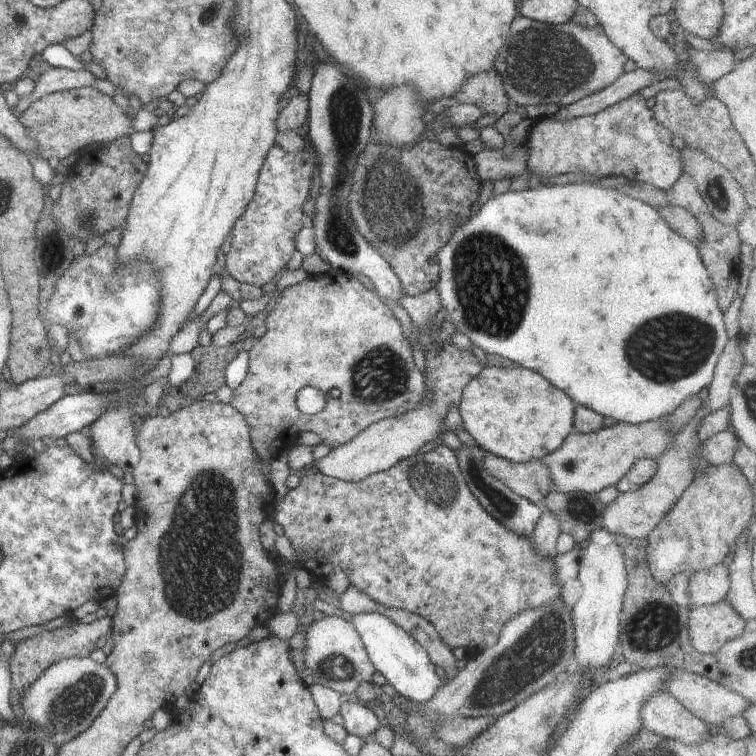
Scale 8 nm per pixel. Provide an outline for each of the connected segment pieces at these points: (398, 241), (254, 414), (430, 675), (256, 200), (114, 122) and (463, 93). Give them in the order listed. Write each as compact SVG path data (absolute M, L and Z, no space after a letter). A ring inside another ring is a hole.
M435 139L422 140L398 149L369 142L358 156L349 194L349 213L360 234L386 259L401 282L403 292L413 297L430 290L438 282L439 248L469 219L478 205L482 180L472 155L461 146L445 147Z
M326 271L320 276L311 275L310 277L302 280L301 282L292 286L286 287L278 300L275 302L273 309L266 315L264 320L266 326L265 334L256 339L254 345L249 350L249 368L246 377L243 382L233 390L233 397L230 406L234 407L240 414L244 415L246 422L248 423L252 448L256 451L256 454L260 458L260 462L269 462L279 456L285 450L288 450L291 445L296 442L298 436L304 431L316 432L319 434L328 445L331 450L343 445L345 442L352 440L356 435L359 435L367 426L370 426L373 422L380 419L387 419L404 414L407 410L415 409L419 405L419 402L425 395L426 385L425 376L414 363L414 356L412 355L412 347L408 337L404 335L402 331L402 325L400 321L394 317L394 314L384 305L379 296L375 292L368 290L364 285L358 281L356 276L351 276L349 273L342 271ZM302 386L313 386L320 392L324 393L326 397L326 404L324 408L317 412L315 415L305 415L298 410L296 404L296 393L302 388Z
M364 612L354 615L351 623L358 631L375 670L386 678L386 682L396 690L396 694L421 704L428 702L440 687L450 681L447 677L439 678L436 675L434 664L426 650L410 633L394 624L386 615Z
M278 144L267 152L254 196L231 231L233 240L223 270L227 270L234 280L266 291L286 270L295 249L294 236L304 226L302 205L313 192L310 186L314 164L317 164L317 154L310 144L306 144L305 152L300 154L289 154Z
M92 87L55 92L41 96L19 116L19 121L27 130L28 136L37 142L37 154L44 160L51 156L62 160L71 154L79 154L90 145L108 145L113 140L125 137L130 132L132 118L126 116L126 110L114 103L111 97Z
M495 68L472 75L455 97L462 103L479 106L484 115L495 114L498 119L513 108Z

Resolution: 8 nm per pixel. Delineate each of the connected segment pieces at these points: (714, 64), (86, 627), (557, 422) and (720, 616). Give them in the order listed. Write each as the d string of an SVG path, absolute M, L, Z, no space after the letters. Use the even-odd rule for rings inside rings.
M693 48L689 60L699 81L709 87L733 69L736 64L733 53L728 49L704 52Z
M105 616L85 624L76 618L53 631L42 631L15 644L15 652L9 656L9 671L13 689L22 693L50 666L63 658L88 657L97 648L98 638L111 630L112 618Z
M489 364L464 387L457 408L463 428L484 451L512 462L525 463L529 460L540 461L543 456L553 453L564 442L573 431L575 405L567 394L533 370L516 364L506 368Z
M724 600L713 605L691 608L689 612L689 639L698 654L715 654L730 639L743 633L742 620Z

